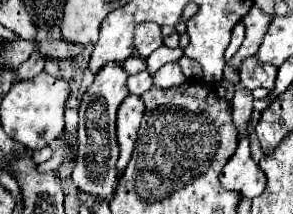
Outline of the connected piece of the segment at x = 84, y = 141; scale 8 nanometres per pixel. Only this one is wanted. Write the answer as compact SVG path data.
M105 65L101 73L97 73L93 85L83 95L83 103L79 105L79 147L75 149L75 163L73 163L73 185L89 195L95 197L111 197L111 193L117 187L117 159L119 159L119 145L117 145L117 133L115 133L115 115L121 105L121 101L127 97L125 87L127 75L121 69L121 65Z

